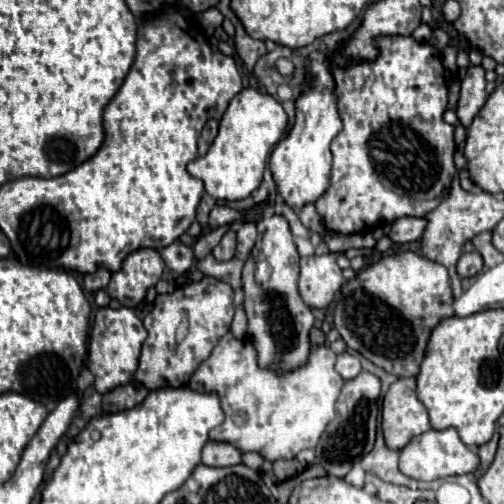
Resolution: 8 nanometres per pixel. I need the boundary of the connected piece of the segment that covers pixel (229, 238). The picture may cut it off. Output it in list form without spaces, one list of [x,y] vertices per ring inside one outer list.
[[[230,228],[230,230],[222,236],[220,244],[212,250],[212,254],[214,254],[216,260],[228,260],[228,258],[234,256],[234,252],[236,252],[236,232]]]

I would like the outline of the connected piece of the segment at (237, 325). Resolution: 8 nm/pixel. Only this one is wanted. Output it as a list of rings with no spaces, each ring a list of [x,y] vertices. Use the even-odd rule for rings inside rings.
[[[242,306],[236,308],[236,314],[234,314],[234,320],[232,320],[232,328],[230,332],[234,334],[234,338],[242,340],[246,336],[246,314],[242,310]]]

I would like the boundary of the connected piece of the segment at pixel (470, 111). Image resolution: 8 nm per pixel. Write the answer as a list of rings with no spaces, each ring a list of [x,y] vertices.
[[[468,66],[468,74],[462,80],[462,90],[460,90],[460,100],[458,100],[458,118],[464,126],[472,122],[472,118],[478,114],[482,104],[486,102],[486,78],[484,78],[484,68],[482,66]]]

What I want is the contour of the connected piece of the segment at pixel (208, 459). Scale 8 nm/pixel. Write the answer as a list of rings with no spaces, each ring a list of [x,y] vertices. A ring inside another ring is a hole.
[[[208,442],[202,450],[202,462],[206,466],[236,466],[242,462],[242,452],[230,442]]]

